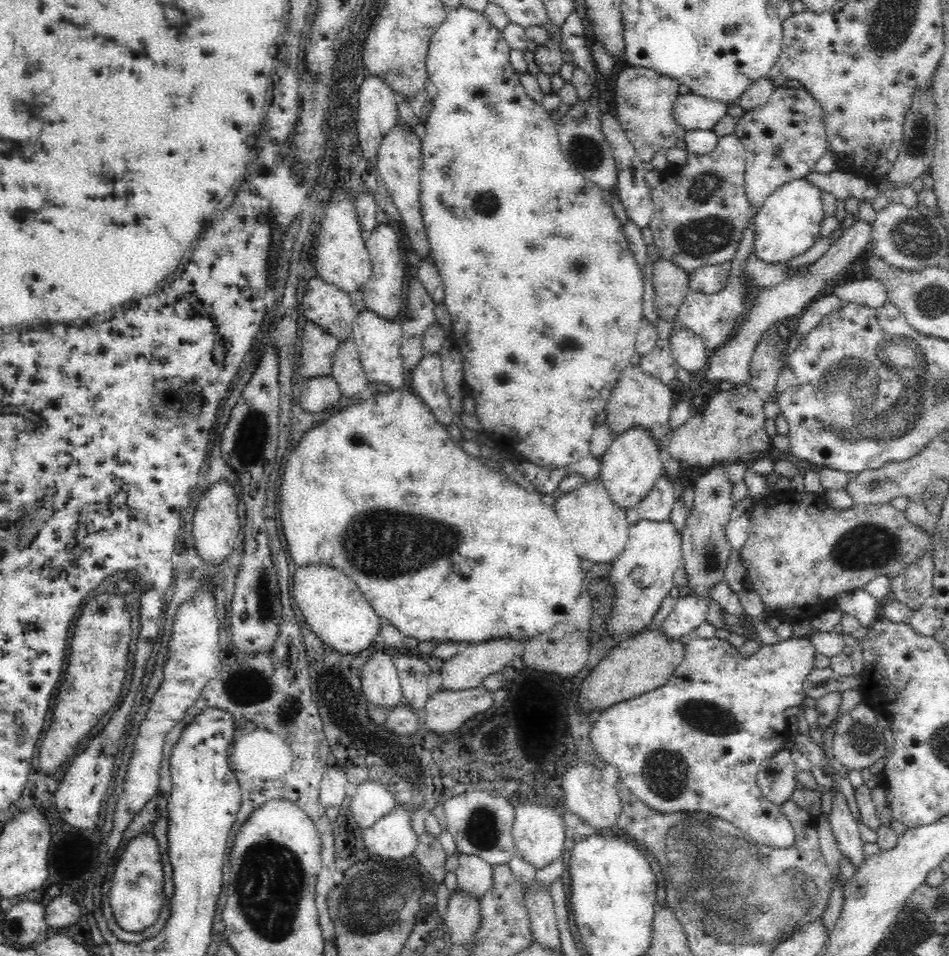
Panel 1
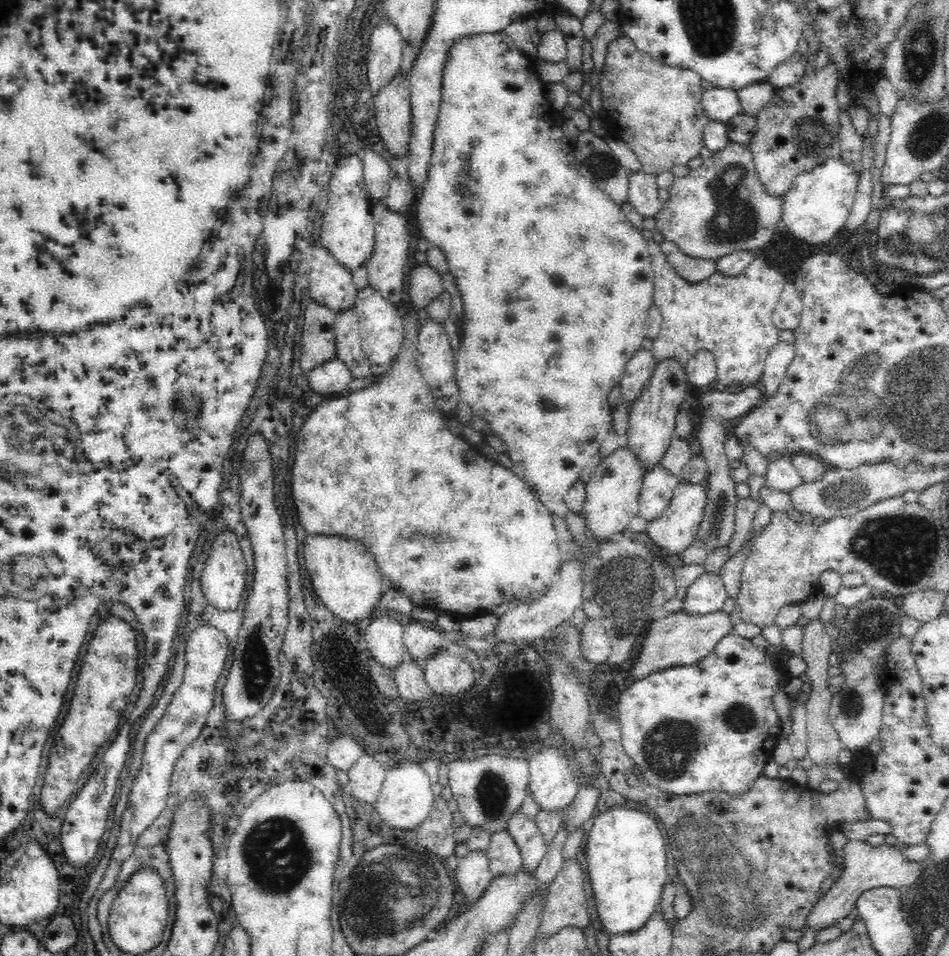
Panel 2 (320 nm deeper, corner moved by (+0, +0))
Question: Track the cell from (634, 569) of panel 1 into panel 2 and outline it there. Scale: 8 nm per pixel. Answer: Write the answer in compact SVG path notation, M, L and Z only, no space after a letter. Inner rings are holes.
M679 481L674 489L670 504L657 519L648 522L646 532L654 546L666 554L680 554L697 538L707 503L706 487L702 482Z

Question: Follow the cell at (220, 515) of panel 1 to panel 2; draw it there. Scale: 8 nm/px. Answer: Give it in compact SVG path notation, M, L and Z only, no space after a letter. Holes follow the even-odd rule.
M232 532L220 534L216 538L212 550L210 550L208 562L206 562L204 572L201 574L202 578L200 578L202 584L201 589L205 594L207 603L218 610L236 610L238 605L241 604L242 598L244 598L246 572L246 559L244 559L242 550L240 550L238 538Z

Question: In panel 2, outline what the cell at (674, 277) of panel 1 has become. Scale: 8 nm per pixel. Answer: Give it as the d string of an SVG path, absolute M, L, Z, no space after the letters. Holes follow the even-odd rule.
M668 240L662 241L659 245L674 270L688 282L702 282L717 271L717 261L713 258L692 258Z

